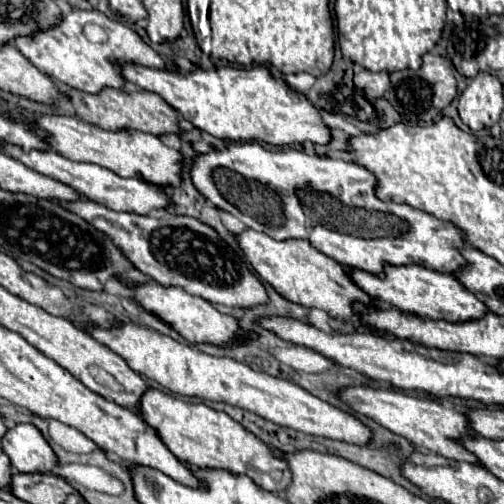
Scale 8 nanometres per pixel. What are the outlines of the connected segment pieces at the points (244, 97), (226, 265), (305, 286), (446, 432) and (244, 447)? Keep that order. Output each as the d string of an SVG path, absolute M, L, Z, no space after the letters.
M125 62L121 64L121 74L125 82L159 94L195 128L205 130L217 138L233 142L263 140L273 146L301 144L305 140L327 144L331 138L325 122L319 116L319 110L303 94L291 90L281 78L271 76L271 72L263 66L251 70L223 66L211 70L181 72Z
M87 198L59 204L73 214L79 214L85 222L95 226L95 230L103 230L103 234L107 234L115 246L119 246L119 250L131 258L131 264L137 270L163 286L179 286L193 296L219 302L235 310L267 302L267 292L261 280L247 268L245 262L241 262L241 256L225 246L213 228L195 218L177 214L141 216L131 212L115 212Z
M245 228L243 232L233 236L247 262L253 266L255 274L261 280L269 282L289 302L301 304L305 308L321 308L329 316L341 316L347 320L357 320L353 302L373 302L369 294L353 284L341 264L315 250L307 240L273 240L271 236L251 228Z
M369 386L341 388L339 398L343 402L347 402L357 414L363 414L363 416L375 420L377 424L381 424L383 428L391 430L393 434L407 438L419 450L429 450L429 452L435 452L435 454L451 458L451 460L465 460L471 464L479 464L471 452L467 452L461 444L455 442L457 438L473 436L473 434L467 432L467 418L453 408L445 408L437 402L413 398L413 396L407 396L401 392L393 392L393 390L375 390Z
M147 388L143 392L137 412L147 426L155 428L163 444L183 462L199 468L223 468L233 474L245 474L269 492L283 492L291 482L287 462L225 412L217 412L205 404L183 402L157 388Z

